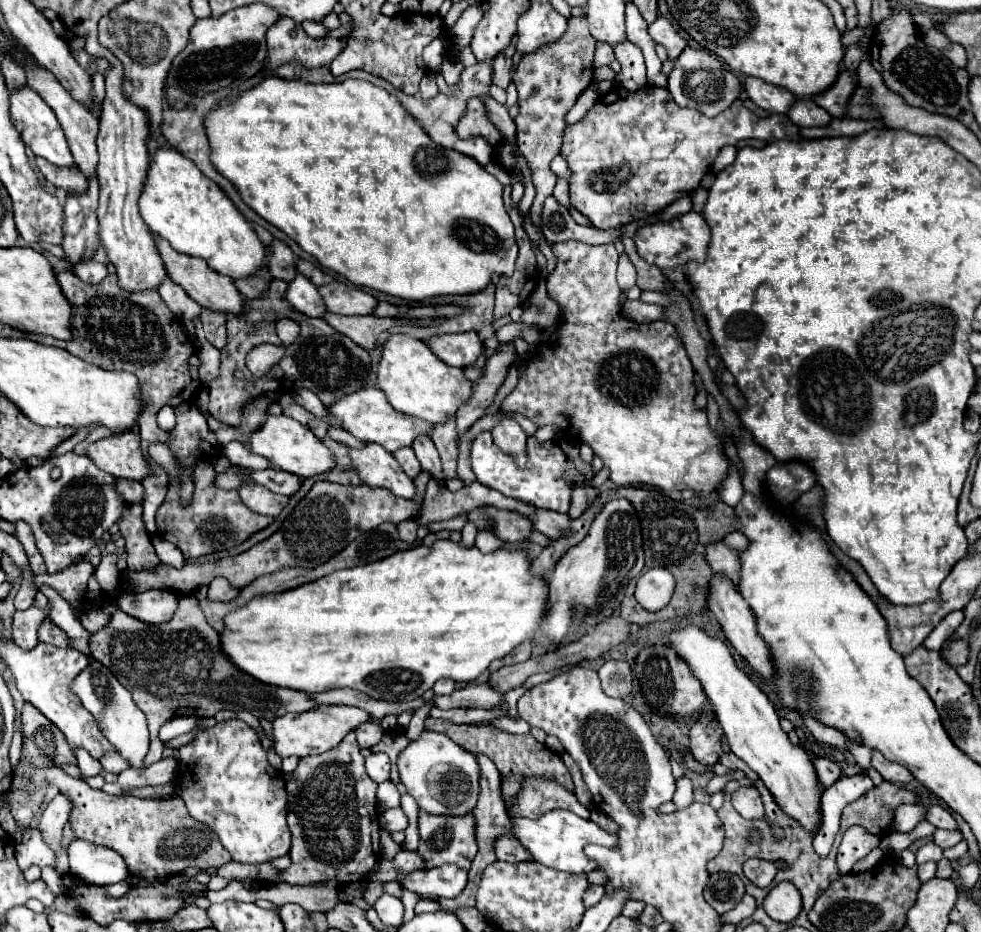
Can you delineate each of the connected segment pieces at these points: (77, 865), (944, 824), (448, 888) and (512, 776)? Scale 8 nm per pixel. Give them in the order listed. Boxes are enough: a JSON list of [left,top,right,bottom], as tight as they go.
[[68,839,130,885],[926,805,958,829],[400,865,466,897],[426,717,574,809]]

